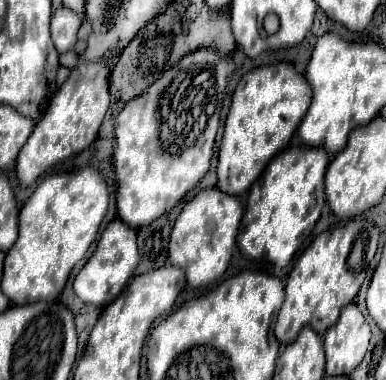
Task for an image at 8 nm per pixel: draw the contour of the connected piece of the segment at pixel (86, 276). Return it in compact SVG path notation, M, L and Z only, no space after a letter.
M118 218L112 220L106 226L106 230L102 232L94 254L84 264L84 268L76 274L76 280L74 280L76 296L82 302L96 304L96 306L110 304L122 292L122 288L128 284L128 280L134 276L138 260L140 260L140 256L138 256L138 246L136 246L136 230Z

